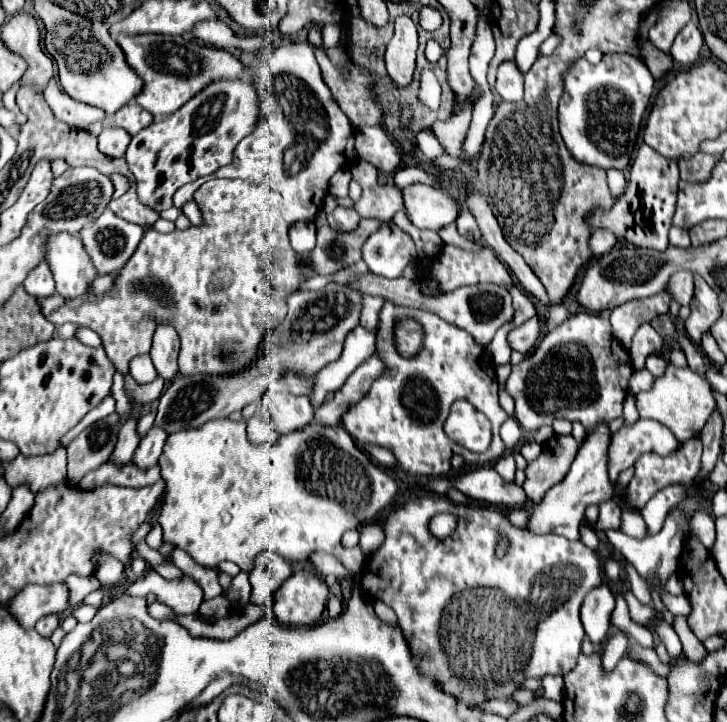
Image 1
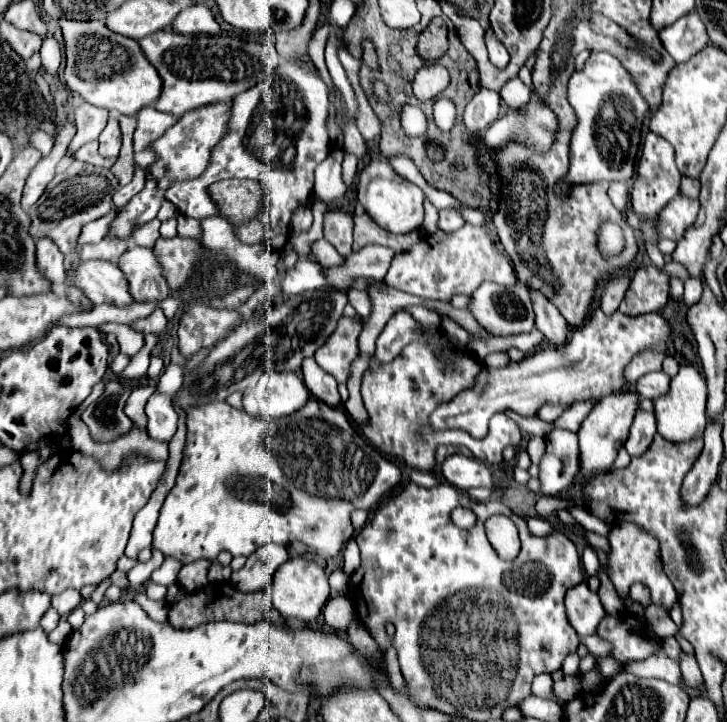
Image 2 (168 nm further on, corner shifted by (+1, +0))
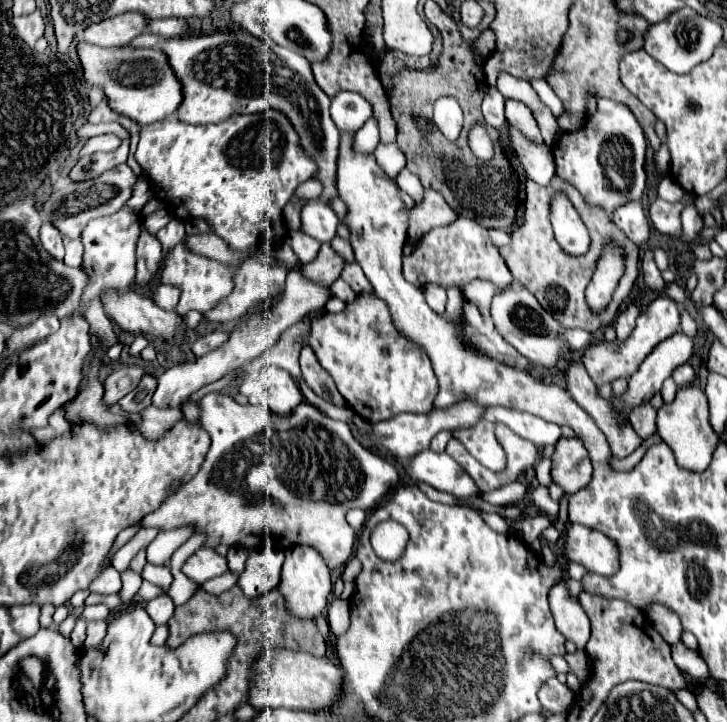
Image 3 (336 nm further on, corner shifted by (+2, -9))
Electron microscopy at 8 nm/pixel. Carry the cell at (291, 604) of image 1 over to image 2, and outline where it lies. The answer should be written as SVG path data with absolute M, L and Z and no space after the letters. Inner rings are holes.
M295 557L295 559L289 559L287 563L283 563L277 569L273 583L267 589L271 593L272 604L283 617L301 619L307 623L313 623L321 615L321 611L329 599L327 573L309 557Z

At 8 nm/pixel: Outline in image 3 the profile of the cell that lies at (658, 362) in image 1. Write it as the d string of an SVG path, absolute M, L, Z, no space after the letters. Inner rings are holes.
M682 364L678 366L674 372L672 372L672 378L678 386L686 386L686 384L692 384L694 380L694 370L688 366L688 364Z

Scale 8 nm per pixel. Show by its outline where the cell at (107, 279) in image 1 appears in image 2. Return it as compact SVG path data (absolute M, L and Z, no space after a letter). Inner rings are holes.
M129 247L119 257L119 267L129 281L129 291L135 303L161 301L169 297L169 285L163 277L163 267L153 251L153 247Z

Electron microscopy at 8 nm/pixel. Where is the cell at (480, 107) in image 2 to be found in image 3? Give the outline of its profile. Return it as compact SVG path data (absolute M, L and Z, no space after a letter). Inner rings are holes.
M490 86L488 92L484 94L484 102L482 102L482 114L484 114L484 124L492 126L492 128L502 128L506 124L504 118L504 96Z

